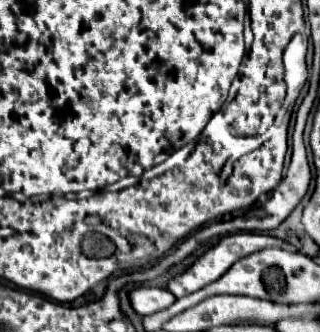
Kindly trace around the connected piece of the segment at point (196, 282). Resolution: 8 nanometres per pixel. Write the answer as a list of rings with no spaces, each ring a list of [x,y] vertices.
[[[235,233],[235,235],[227,235],[227,237],[223,237],[217,245],[209,247],[201,257],[197,257],[197,261],[195,261],[191,267],[187,267],[187,269],[185,269],[183,273],[179,273],[177,277],[169,279],[169,281],[167,281],[167,289],[169,289],[175,297],[189,295],[189,293],[193,293],[193,291],[197,291],[197,289],[201,289],[201,287],[205,287],[205,285],[217,281],[235,261],[239,261],[239,259],[243,259],[243,257],[247,257],[247,255],[259,251],[259,249],[271,247],[271,245],[273,245],[273,247],[281,247],[281,249],[295,251],[293,245],[289,245],[289,243],[285,243],[285,241],[277,239],[277,237],[269,237],[269,235],[257,235],[257,233]]]

